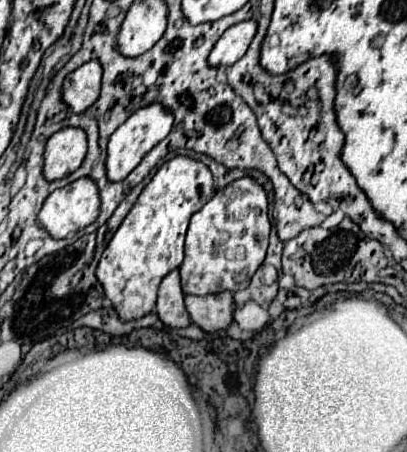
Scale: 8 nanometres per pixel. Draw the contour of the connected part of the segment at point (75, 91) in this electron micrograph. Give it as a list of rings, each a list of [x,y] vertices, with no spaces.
[[[91,60],[77,70],[69,72],[63,80],[63,102],[73,112],[85,112],[99,98],[101,90],[101,64]]]

